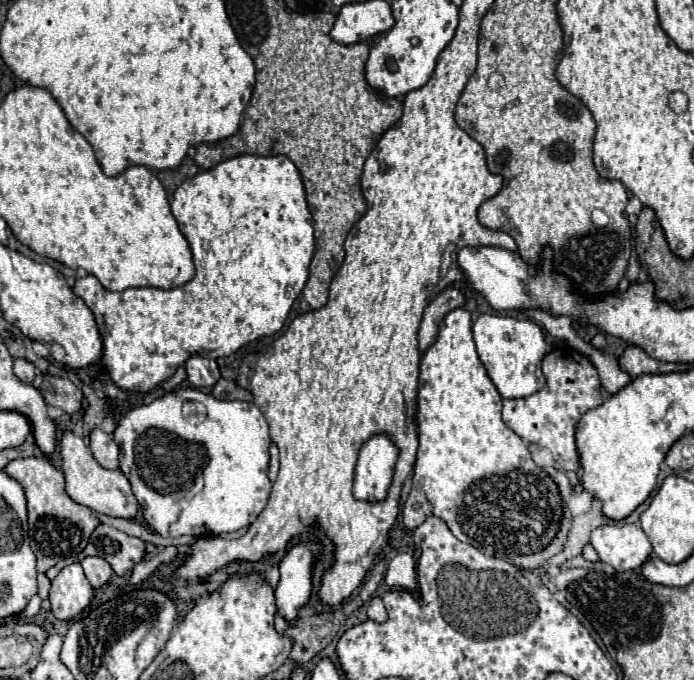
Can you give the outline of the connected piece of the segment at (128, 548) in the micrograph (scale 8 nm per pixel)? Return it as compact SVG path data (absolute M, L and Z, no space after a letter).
M101 523L89 537L87 547L79 553L79 557L85 555L103 557L117 575L125 575L135 567L135 559L143 559L145 545L137 537L129 537L123 531Z

